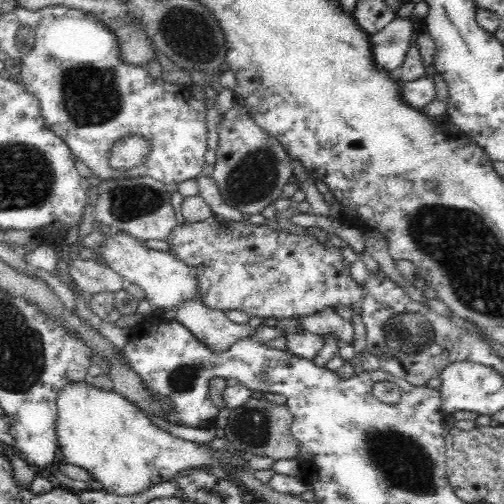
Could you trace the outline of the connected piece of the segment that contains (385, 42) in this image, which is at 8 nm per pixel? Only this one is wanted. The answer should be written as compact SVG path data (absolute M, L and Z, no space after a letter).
M424 2L415 4L410 18L395 17L380 32L370 36L374 61L379 70L395 74L404 63L407 50L413 40L413 20L424 20L428 5Z

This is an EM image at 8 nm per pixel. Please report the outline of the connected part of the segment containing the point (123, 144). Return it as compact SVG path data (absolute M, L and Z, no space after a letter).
M124 136L110 150L109 163L112 169L126 169L142 164L149 155L150 143L143 136Z

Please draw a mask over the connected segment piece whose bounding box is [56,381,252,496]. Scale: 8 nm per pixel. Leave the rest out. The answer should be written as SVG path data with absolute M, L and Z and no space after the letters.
M76 381L64 385L57 394L59 458L64 463L87 470L93 480L102 483L106 492L118 496L135 495L149 486L172 480L182 470L200 466L252 472L235 450L214 450L208 445L175 438L113 390L96 388L89 381Z

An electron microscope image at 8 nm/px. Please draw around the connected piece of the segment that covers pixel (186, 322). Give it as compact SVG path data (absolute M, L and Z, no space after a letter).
M188 299L181 302L176 308L176 321L184 325L188 331L198 337L200 342L208 345L214 352L222 352L229 346L237 342L239 338L244 338L252 334L254 326L252 324L237 324L228 319L225 311L208 308L200 299Z

